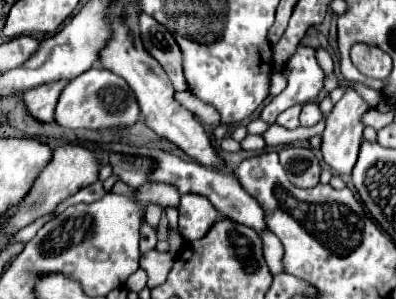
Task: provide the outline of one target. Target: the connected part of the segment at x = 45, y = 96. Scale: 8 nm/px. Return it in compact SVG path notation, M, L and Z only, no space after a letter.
M59 81L53 85L41 85L41 87L35 87L27 93L23 93L23 105L25 105L27 113L31 117L35 117L35 121L39 121L39 123L51 123L55 103L65 85L67 85L67 81Z

